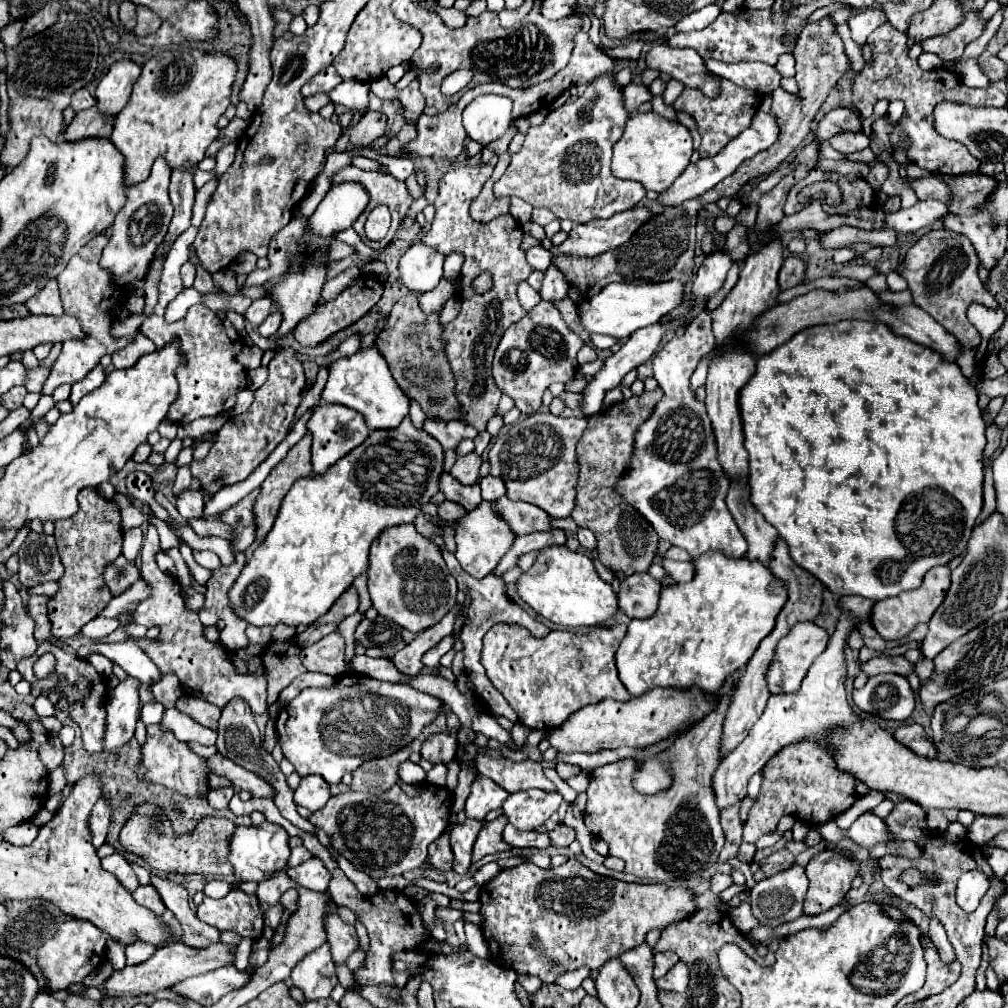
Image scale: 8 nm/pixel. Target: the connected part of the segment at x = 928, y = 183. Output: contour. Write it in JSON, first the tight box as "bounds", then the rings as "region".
{"bounds":[910,176,952,206],"region":[[[930,176],[930,178],[920,178],[920,180],[910,180],[918,200],[928,200],[928,198],[934,198],[934,200],[940,200],[944,202],[946,206],[952,202],[952,190],[948,184],[944,184],[942,180],[938,180],[936,176]]]}

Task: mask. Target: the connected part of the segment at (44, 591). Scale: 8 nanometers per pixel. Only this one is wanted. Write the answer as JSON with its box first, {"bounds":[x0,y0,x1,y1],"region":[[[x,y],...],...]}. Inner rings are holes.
{"bounds":[30,582,60,598],"region":[[[46,582],[44,586],[40,584],[40,586],[32,588],[32,590],[30,590],[30,594],[50,596],[50,598],[52,598],[52,596],[58,592],[58,588],[60,588],[60,584],[58,584],[58,582]]]}

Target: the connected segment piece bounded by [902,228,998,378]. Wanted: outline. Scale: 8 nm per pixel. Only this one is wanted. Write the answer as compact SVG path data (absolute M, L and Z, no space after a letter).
M930 230L924 234L908 252L906 252L906 266L902 276L908 280L908 290L914 296L914 304L926 310L938 324L942 324L950 334L954 334L962 344L962 354L958 366L966 378L972 376L974 364L974 348L980 344L978 330L968 322L966 308L972 302L980 302L988 308L998 308L994 296L984 288L982 280L978 278L978 254L972 242L958 242L950 230Z

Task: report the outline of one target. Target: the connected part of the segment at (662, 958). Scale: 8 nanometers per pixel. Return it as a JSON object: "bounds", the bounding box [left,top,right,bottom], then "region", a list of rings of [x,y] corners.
{"bounds":[654,952,678,980],"region":[[[674,952],[656,954],[656,956],[654,956],[654,962],[656,962],[656,966],[654,966],[654,978],[656,978],[656,980],[662,978],[662,976],[676,964],[676,960],[678,960],[678,956],[676,956]]]}

